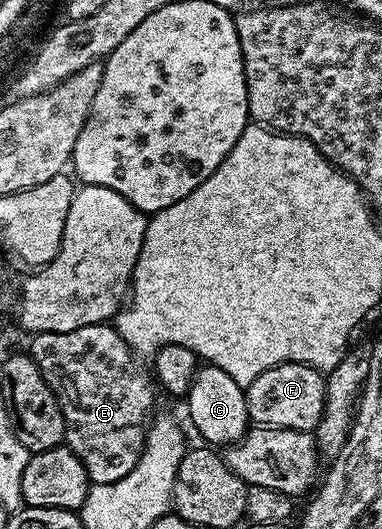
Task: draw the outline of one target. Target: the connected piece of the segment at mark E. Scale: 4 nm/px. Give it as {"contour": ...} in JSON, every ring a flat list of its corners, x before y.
{"contour":[[111,324,87,325,78,331,65,333,38,333,31,338,32,362,42,371,42,379,54,391,64,420,64,445,86,467,92,485,105,485,130,475,144,450,146,426,153,420,152,408,156,405,157,386,149,370,136,362,137,354,122,339]]}

